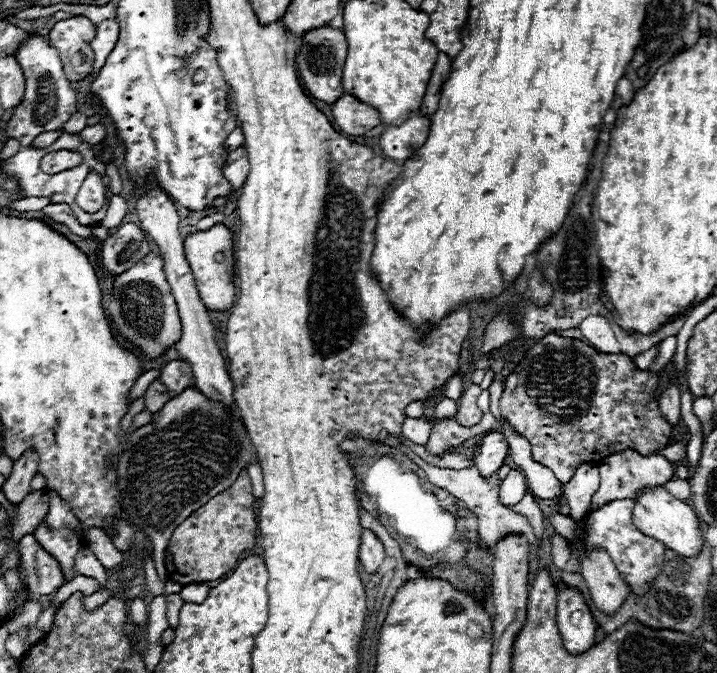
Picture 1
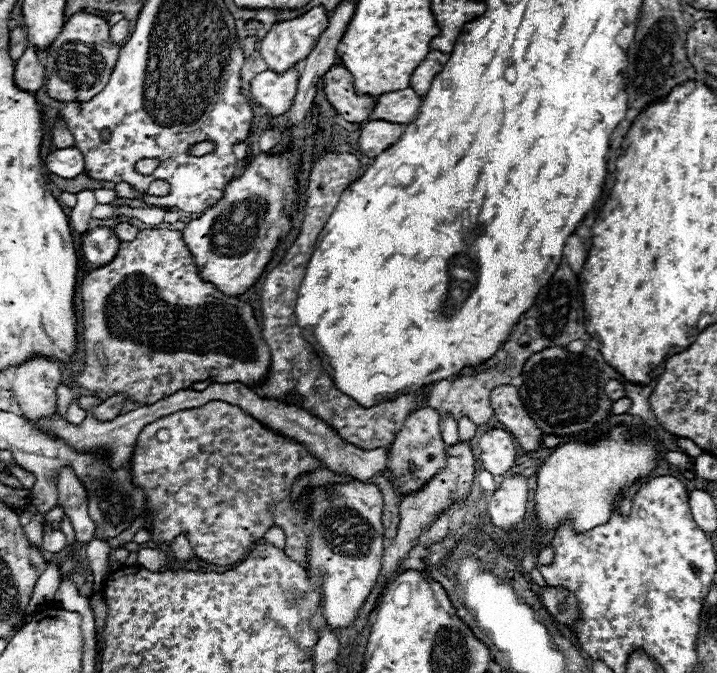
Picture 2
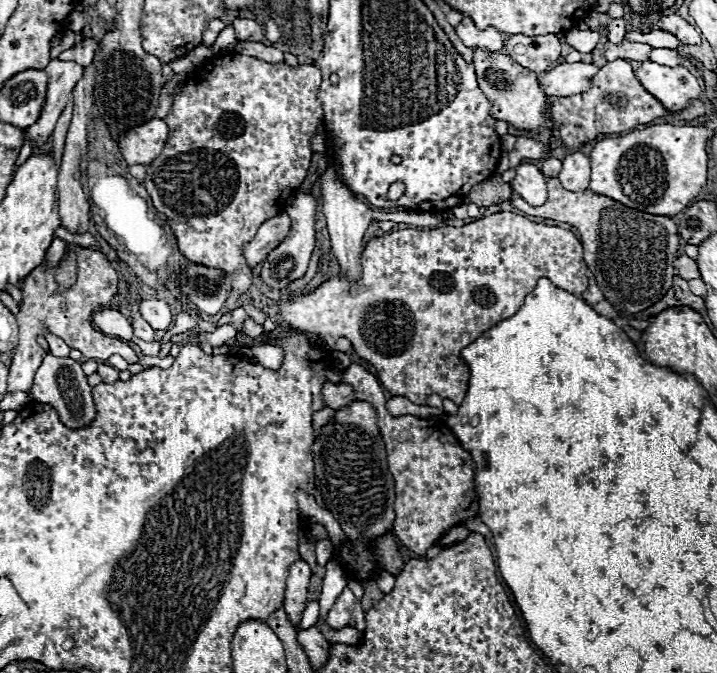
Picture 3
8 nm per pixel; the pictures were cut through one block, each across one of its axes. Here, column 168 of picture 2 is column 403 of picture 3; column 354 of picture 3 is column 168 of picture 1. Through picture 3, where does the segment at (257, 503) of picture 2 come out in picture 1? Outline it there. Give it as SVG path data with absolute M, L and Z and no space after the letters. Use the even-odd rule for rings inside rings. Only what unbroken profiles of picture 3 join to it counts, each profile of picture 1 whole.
M174 360L174 362L166 364L160 372L160 380L166 386L170 398L182 394L188 386L196 386L196 378L186 360Z

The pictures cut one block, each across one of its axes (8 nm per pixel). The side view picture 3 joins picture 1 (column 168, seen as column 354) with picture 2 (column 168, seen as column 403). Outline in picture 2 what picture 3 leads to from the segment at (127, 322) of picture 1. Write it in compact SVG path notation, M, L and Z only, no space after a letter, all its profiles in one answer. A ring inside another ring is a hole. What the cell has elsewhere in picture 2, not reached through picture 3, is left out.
M140 230L136 240L122 242L112 262L92 270L82 280L78 318L86 364L76 382L100 398L126 394L130 400L154 404L208 378L218 384L240 382L252 386L268 374L270 348L262 340L262 330L252 314L252 306L238 298L228 298L212 284L202 282L178 230Z

